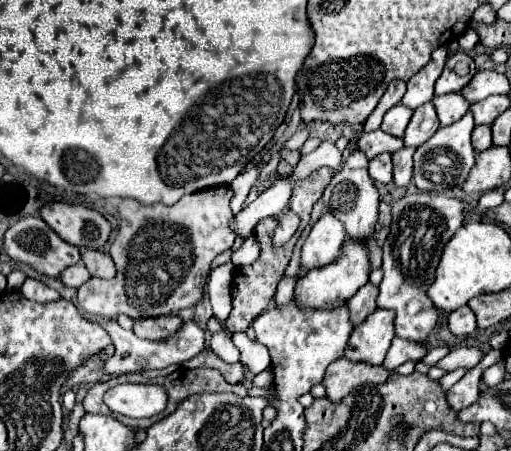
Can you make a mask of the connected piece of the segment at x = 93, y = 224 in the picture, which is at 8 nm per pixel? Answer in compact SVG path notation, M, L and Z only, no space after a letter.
M50 202L42 210L42 220L68 244L102 250L110 236L110 222L96 210L80 204Z

